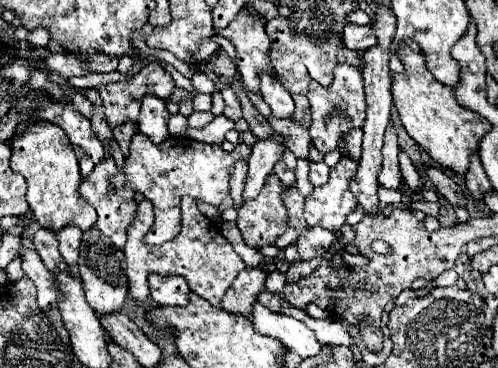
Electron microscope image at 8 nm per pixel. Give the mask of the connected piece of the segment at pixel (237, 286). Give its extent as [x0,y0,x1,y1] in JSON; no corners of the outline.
[222,266,266,316]

